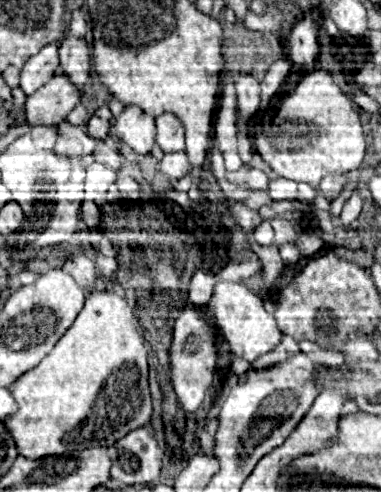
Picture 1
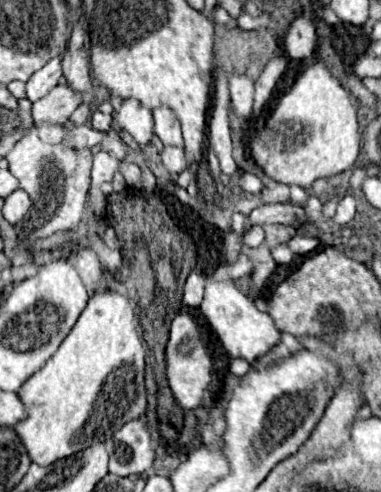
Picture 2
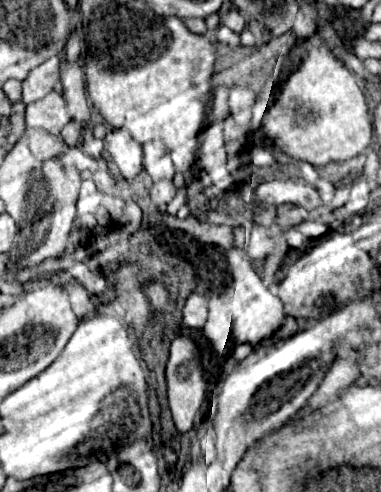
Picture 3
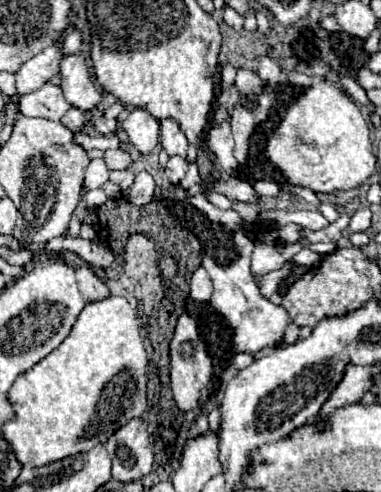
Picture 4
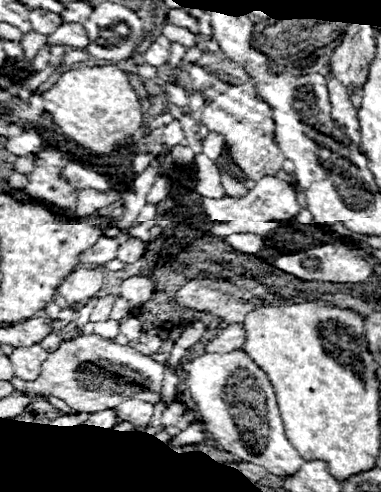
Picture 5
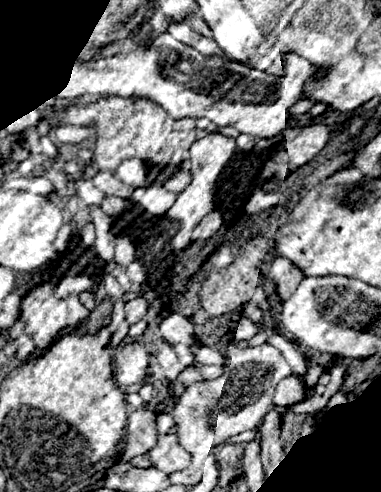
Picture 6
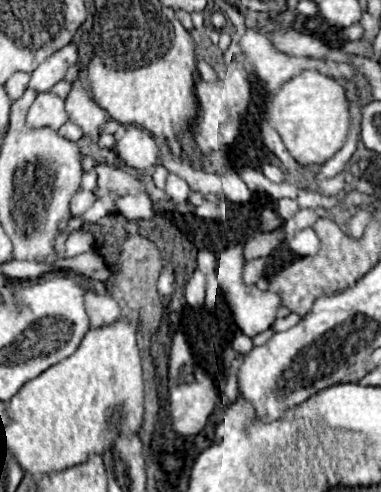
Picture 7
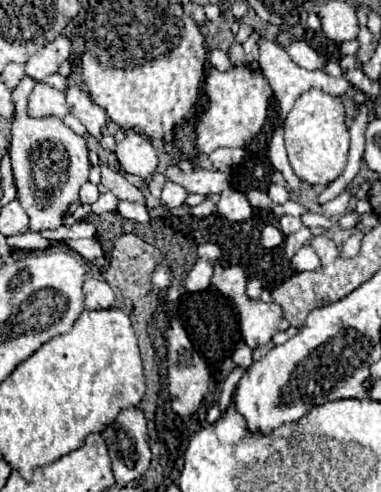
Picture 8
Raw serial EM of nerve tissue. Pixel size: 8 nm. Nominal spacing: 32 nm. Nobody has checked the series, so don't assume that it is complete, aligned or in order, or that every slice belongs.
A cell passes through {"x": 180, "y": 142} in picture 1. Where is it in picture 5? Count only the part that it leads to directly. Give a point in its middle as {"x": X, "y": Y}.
{"x": 104, "y": 250}

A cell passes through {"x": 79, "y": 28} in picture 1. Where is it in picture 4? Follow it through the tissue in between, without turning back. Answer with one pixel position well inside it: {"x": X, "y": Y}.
{"x": 73, "y": 41}

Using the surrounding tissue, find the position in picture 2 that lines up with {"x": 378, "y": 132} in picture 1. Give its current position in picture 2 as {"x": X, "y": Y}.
{"x": 373, "y": 129}

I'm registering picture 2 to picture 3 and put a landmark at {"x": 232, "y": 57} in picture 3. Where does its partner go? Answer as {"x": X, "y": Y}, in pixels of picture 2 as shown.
{"x": 229, "y": 40}

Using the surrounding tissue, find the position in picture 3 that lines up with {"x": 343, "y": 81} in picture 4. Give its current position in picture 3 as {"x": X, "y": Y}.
{"x": 336, "y": 51}

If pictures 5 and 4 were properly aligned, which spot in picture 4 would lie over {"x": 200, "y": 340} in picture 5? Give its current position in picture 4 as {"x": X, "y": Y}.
{"x": 90, "y": 263}

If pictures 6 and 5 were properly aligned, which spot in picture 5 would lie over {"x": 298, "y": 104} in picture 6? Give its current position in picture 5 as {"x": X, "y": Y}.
{"x": 372, "y": 236}

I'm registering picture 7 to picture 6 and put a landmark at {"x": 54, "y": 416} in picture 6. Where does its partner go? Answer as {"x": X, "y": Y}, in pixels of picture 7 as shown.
{"x": 150, "y": 62}

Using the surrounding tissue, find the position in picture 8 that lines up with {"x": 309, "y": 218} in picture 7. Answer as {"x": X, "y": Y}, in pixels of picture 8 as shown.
{"x": 309, "y": 236}

